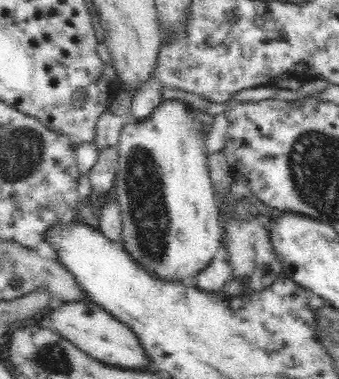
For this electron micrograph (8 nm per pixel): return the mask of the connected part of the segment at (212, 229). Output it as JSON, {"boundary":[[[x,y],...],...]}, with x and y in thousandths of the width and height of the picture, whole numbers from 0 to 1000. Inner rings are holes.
{"boundary":[[[478,259],[419,319],[378,317],[342,383],[351,393],[351,443],[336,488],[363,554],[363,641],[445,720],[504,741],[558,744],[584,715],[614,704],[661,620],[643,599],[652,567],[625,499],[614,354],[602,343],[605,317],[590,303],[549,264]]]}

